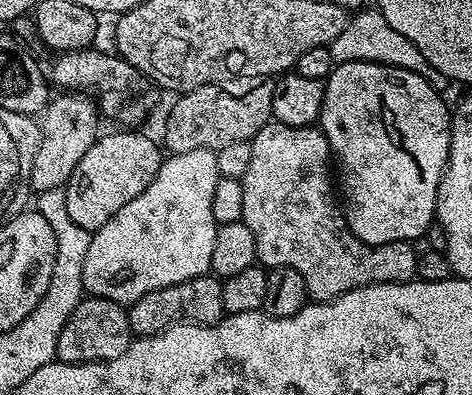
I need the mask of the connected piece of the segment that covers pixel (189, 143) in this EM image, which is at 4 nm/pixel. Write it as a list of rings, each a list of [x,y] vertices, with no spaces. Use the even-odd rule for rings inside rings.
[[[268,76],[233,80],[224,84],[209,84],[183,92],[166,116],[166,144],[171,153],[209,148],[217,150],[228,142],[251,141],[254,135],[271,123],[274,80]]]

